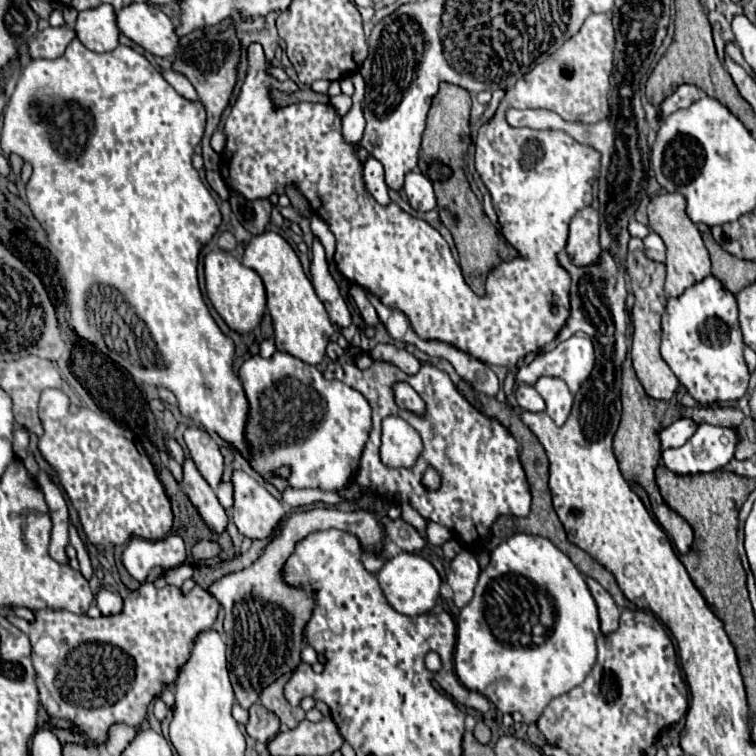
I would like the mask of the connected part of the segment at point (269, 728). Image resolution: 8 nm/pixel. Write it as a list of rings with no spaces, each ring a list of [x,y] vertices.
[[[256,703],[250,709],[250,723],[246,725],[248,735],[252,735],[256,741],[268,743],[280,729],[280,721],[272,711],[266,711],[260,703]]]

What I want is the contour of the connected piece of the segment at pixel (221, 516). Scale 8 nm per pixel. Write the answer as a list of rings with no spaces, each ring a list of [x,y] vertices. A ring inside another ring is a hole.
[[[186,457],[184,465],[182,465],[182,489],[188,495],[188,499],[198,507],[204,523],[210,529],[214,529],[216,533],[226,529],[226,513],[224,513],[222,505],[218,503],[216,493],[198,473],[198,469],[190,457]]]

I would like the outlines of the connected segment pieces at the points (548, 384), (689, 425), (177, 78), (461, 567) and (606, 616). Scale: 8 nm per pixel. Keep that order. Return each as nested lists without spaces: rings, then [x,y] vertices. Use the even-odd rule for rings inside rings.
[[[542,377],[536,381],[534,389],[542,395],[546,403],[546,413],[554,419],[554,423],[560,427],[570,415],[572,409],[572,393],[568,391],[568,385],[558,377]]]
[[[678,419],[678,421],[674,421],[670,427],[660,431],[662,449],[682,447],[696,433],[696,429],[698,429],[698,425],[692,419]]]
[[[164,71],[164,79],[184,97],[184,99],[188,99],[188,101],[198,101],[198,93],[196,93],[196,89],[194,89],[194,85],[184,77],[184,75],[180,75],[180,73],[174,73],[174,71]]]
[[[460,551],[452,559],[452,565],[448,571],[448,585],[454,591],[456,607],[462,609],[466,603],[470,603],[478,575],[480,575],[480,567],[478,567],[476,557],[470,551]]]
[[[586,577],[586,583],[588,583],[588,589],[598,605],[598,615],[600,615],[600,629],[604,635],[610,635],[618,629],[620,625],[620,611],[618,611],[618,605],[612,601],[612,597],[608,595],[608,591],[594,579]]]

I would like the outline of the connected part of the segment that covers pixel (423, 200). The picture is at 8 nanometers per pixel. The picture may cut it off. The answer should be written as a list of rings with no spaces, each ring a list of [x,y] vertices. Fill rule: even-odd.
[[[410,171],[406,175],[404,191],[406,191],[406,197],[408,197],[410,205],[416,211],[432,211],[432,209],[436,209],[436,197],[434,197],[434,191],[432,191],[432,183],[424,173]]]

